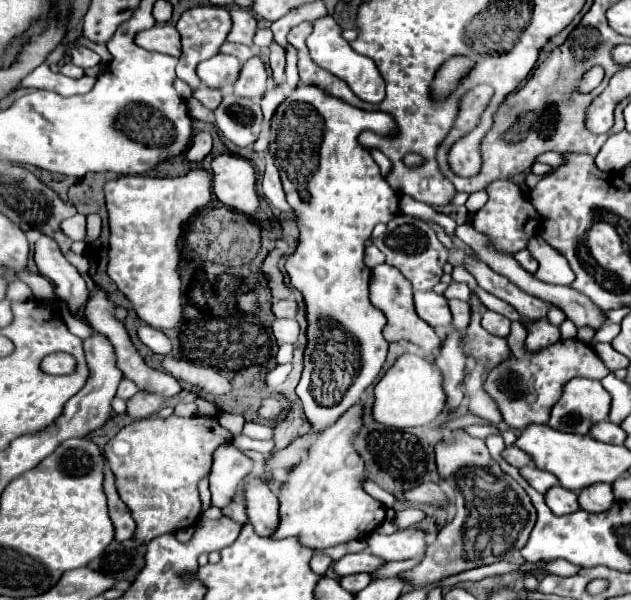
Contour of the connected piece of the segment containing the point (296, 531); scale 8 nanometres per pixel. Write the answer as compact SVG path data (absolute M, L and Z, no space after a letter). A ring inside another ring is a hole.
M358 402L350 410L346 410L334 426L326 428L318 440L312 444L308 450L306 458L288 474L288 480L282 484L278 492L280 500L280 526L272 538L286 538L286 536L298 536L300 542L308 548L314 550L324 550L342 542L350 540L360 540L366 538L374 528L380 526L380 522L386 518L384 506L368 496L362 488L362 478L364 478L364 460L358 456L354 450L354 440L362 430L362 416L364 416L364 404Z

